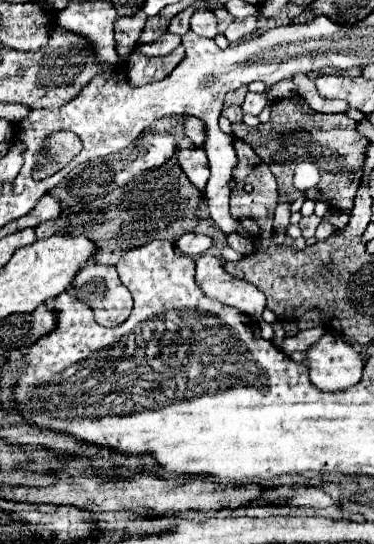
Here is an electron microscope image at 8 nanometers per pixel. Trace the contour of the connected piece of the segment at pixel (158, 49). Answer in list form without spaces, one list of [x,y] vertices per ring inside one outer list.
[[[165,32],[161,38],[155,43],[137,45],[135,49],[141,51],[147,57],[161,57],[161,55],[169,55],[173,49],[177,49],[181,45],[181,37],[173,35],[173,33]]]

